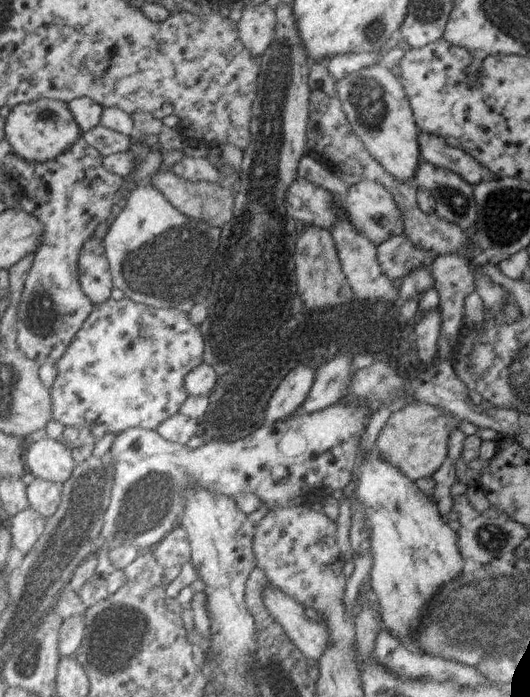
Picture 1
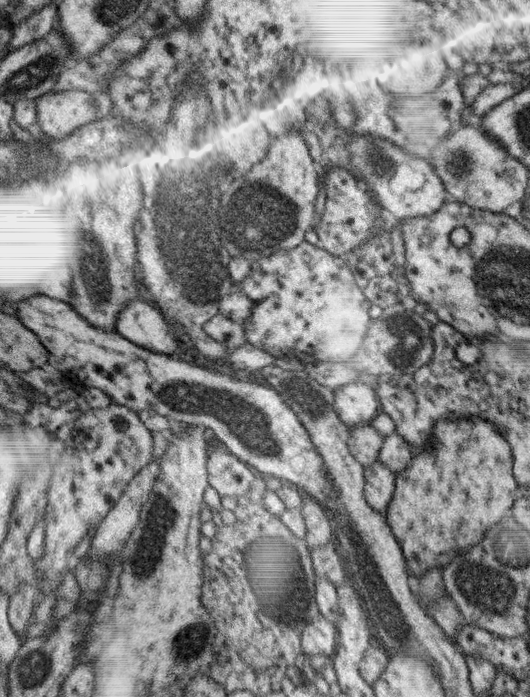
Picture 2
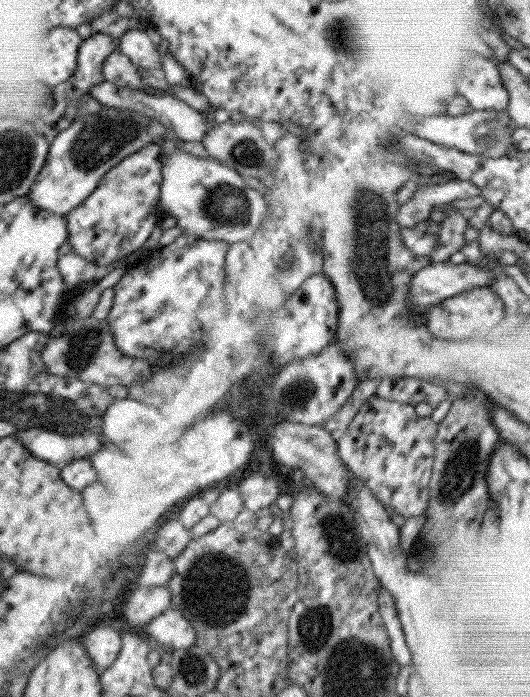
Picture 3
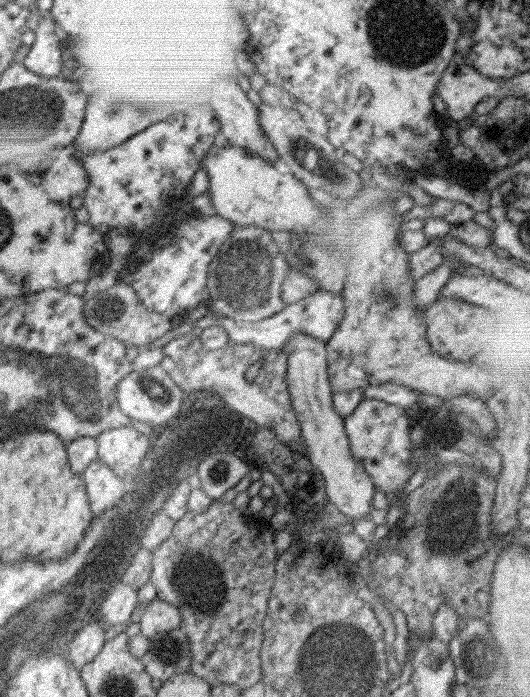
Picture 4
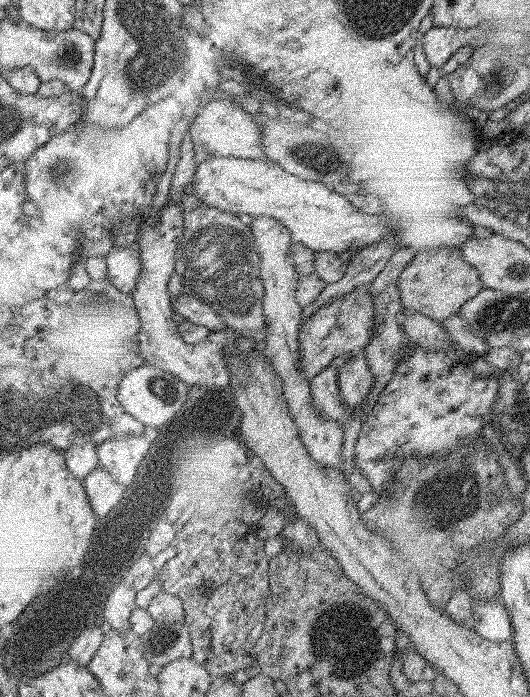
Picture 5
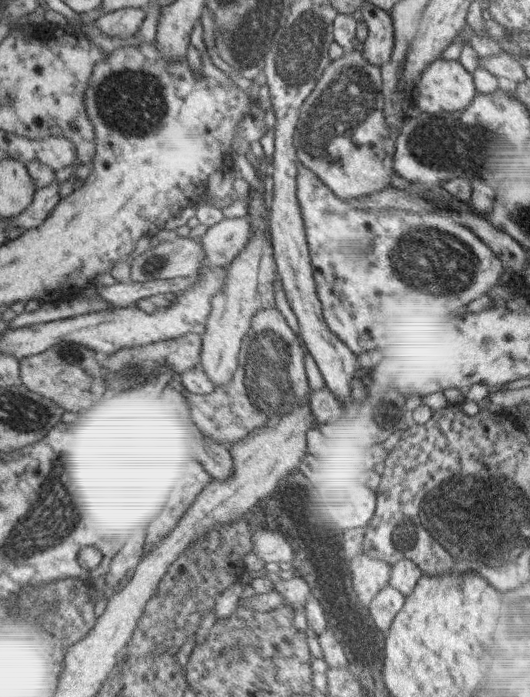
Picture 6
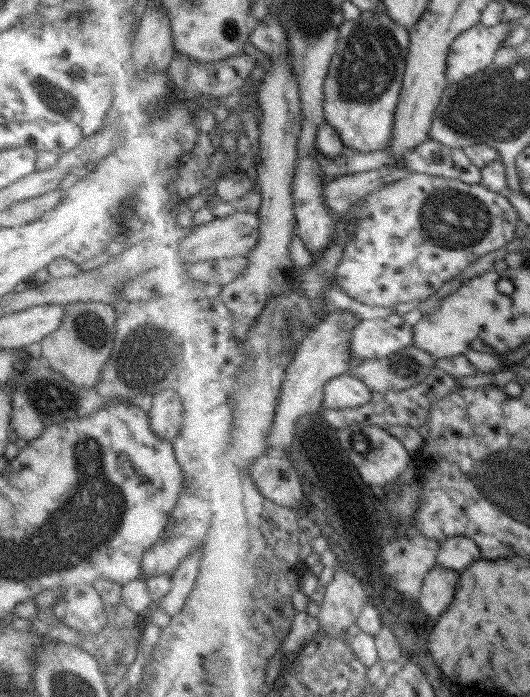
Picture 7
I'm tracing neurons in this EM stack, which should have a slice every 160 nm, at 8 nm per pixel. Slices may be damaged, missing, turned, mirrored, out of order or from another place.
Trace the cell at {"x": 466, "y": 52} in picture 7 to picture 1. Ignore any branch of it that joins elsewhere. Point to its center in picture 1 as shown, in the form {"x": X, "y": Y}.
{"x": 41, "y": 130}

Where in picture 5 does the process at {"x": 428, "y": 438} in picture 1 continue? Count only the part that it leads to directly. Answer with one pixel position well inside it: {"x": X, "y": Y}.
{"x": 436, "y": 282}

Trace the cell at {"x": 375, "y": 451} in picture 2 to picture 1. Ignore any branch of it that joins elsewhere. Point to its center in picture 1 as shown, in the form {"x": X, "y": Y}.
{"x": 44, "y": 498}

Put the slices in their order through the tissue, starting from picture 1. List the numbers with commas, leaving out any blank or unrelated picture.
1, 2, 3, 4, 5, 6, 7

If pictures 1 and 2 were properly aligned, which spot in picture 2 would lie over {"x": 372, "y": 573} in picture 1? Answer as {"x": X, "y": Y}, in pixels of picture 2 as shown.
{"x": 31, "y": 471}

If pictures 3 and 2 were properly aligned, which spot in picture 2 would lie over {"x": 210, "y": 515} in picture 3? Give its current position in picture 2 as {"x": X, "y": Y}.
{"x": 279, "y": 511}

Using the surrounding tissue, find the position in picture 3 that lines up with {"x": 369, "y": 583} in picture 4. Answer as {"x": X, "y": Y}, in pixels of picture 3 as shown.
{"x": 381, "y": 588}

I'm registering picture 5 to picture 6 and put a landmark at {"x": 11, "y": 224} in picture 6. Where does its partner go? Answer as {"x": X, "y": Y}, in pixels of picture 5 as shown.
{"x": 485, "y": 107}

